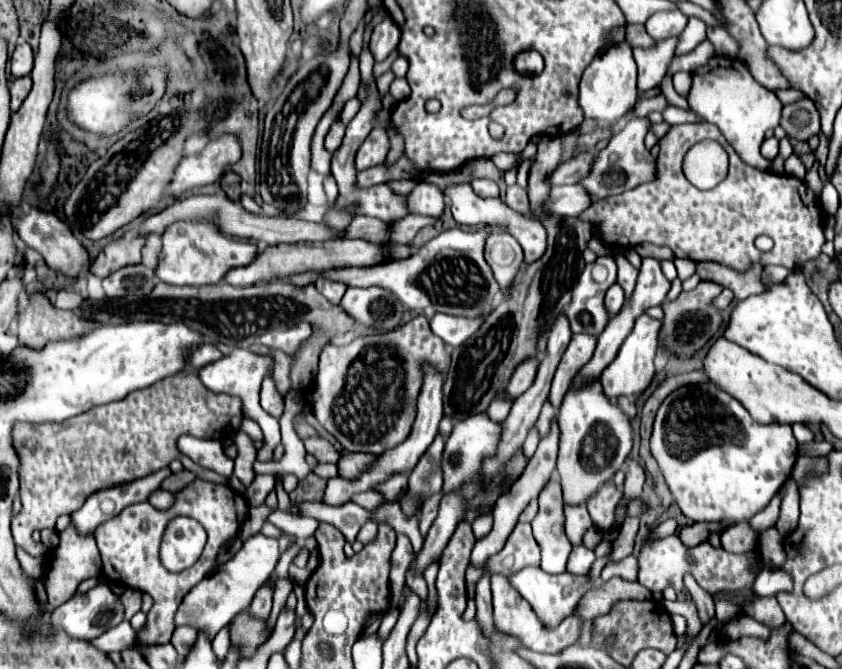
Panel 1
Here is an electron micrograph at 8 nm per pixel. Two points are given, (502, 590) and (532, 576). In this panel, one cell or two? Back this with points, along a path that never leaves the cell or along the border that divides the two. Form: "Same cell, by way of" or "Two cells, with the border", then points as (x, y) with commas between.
Two cells, with the border (508, 577), (511, 586), (514, 586), (515, 590), (529, 602), (533, 610), (538, 614), (539, 620), (544, 622), (545, 626), (556, 626), (575, 611)

